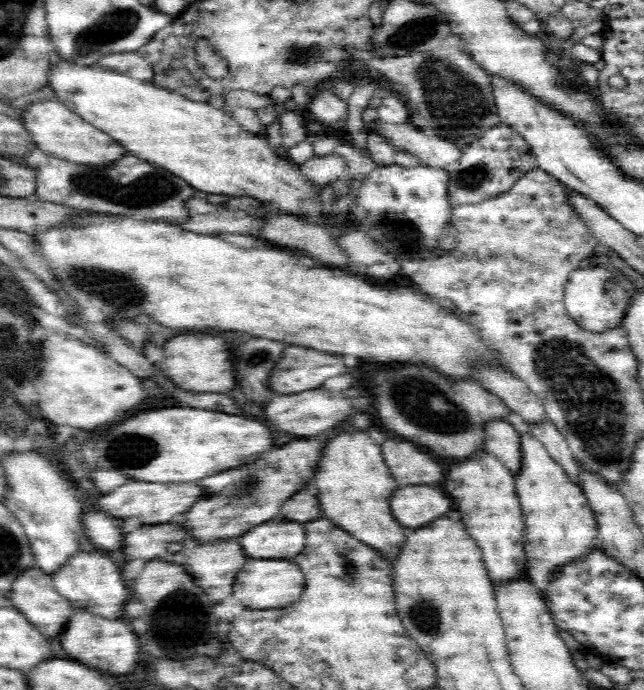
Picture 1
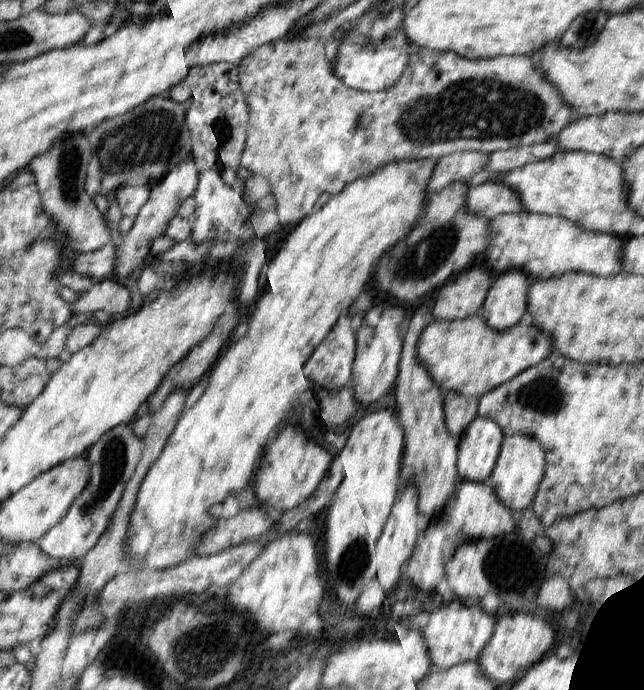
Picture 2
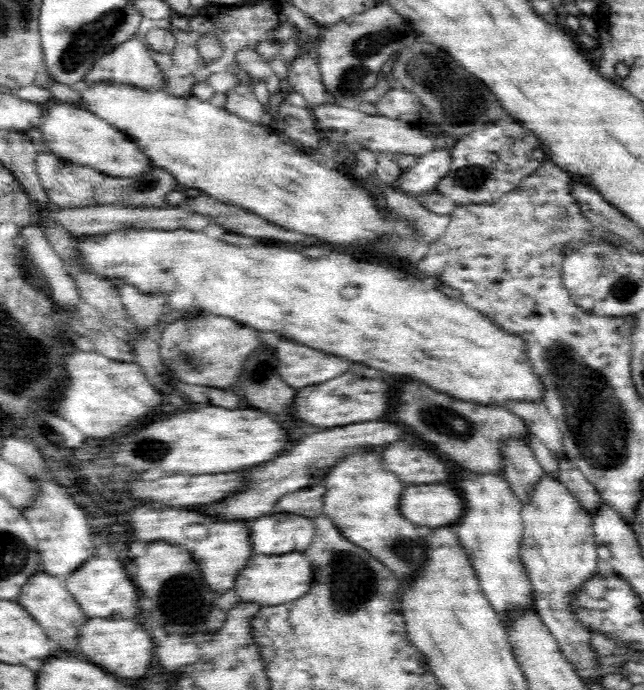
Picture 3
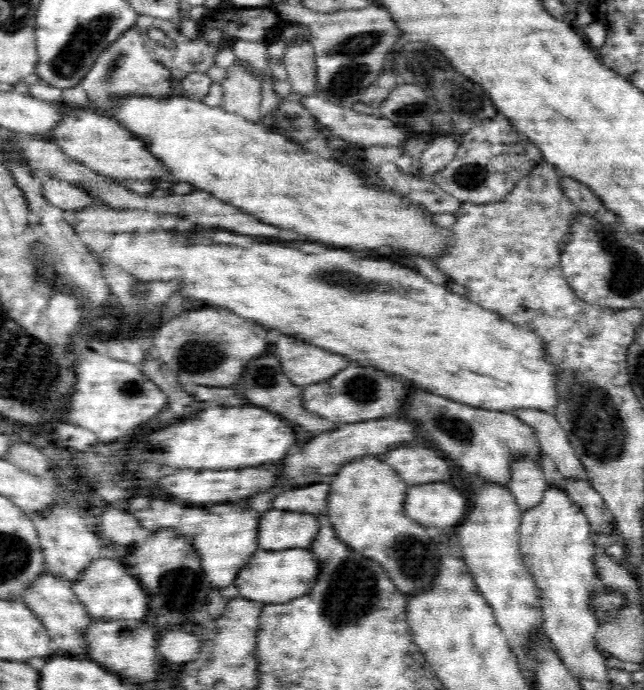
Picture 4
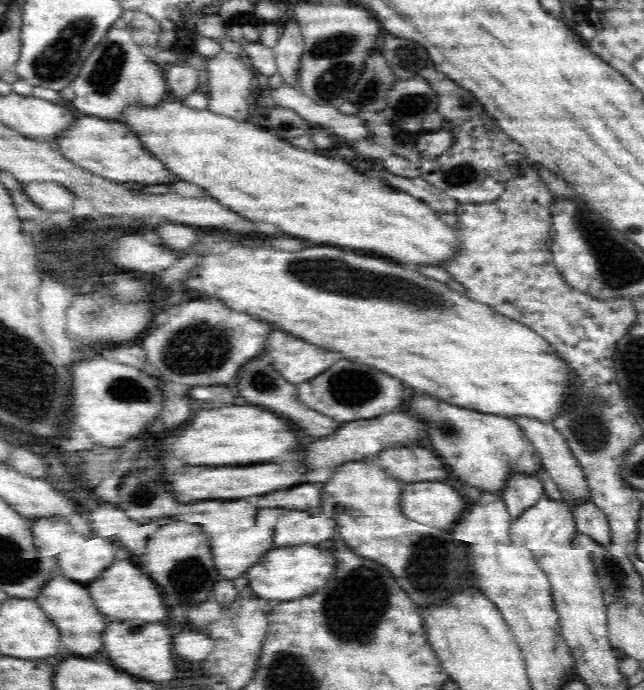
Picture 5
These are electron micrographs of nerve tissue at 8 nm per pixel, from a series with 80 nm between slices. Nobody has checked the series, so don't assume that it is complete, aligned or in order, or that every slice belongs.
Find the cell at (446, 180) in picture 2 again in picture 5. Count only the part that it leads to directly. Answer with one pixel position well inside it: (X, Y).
(557, 458)

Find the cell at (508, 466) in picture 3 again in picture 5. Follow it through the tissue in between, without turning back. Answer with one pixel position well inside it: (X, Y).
(522, 493)

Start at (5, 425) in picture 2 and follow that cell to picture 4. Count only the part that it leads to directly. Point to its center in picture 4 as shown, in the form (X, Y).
(126, 68)

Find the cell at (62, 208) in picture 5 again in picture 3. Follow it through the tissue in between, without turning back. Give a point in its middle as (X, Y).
(70, 186)

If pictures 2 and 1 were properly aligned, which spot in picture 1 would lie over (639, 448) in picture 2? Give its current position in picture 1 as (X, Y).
(339, 685)

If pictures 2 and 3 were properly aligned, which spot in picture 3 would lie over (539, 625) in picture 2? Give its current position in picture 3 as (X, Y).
(137, 659)

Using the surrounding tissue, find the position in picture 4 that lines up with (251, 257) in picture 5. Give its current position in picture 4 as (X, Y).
(260, 257)

